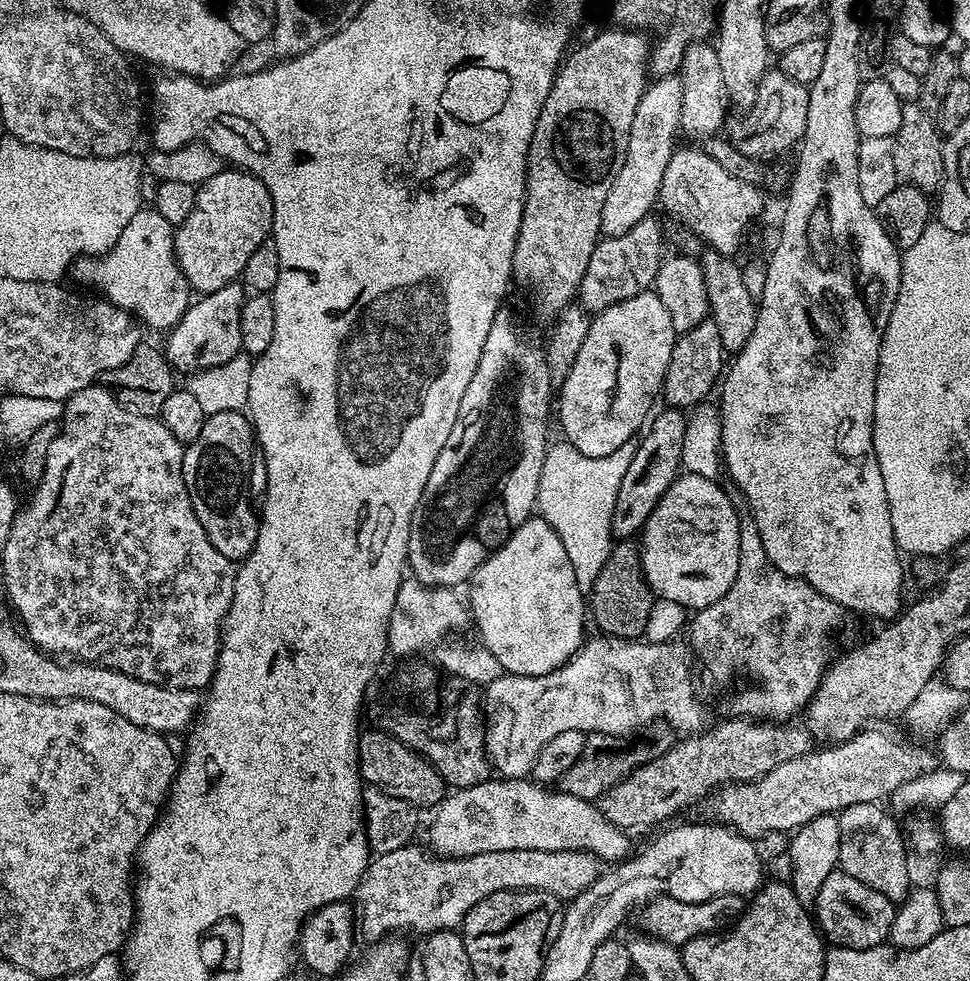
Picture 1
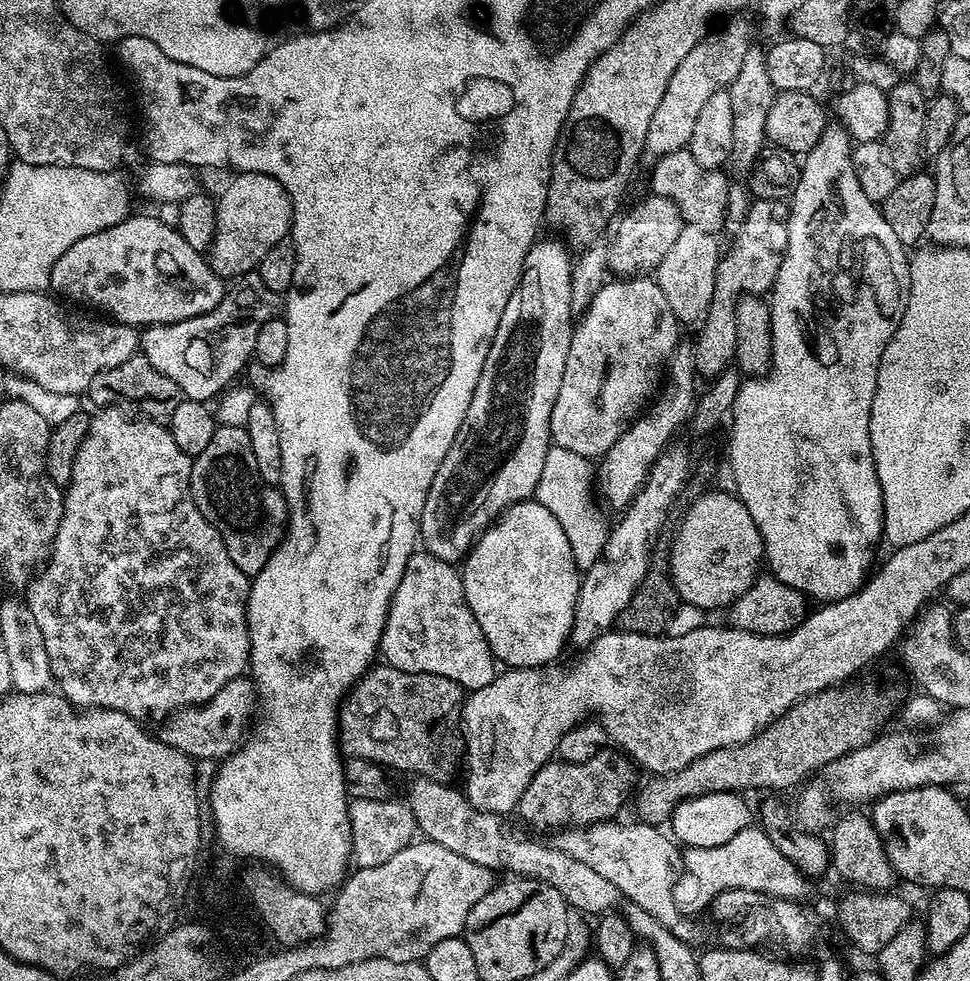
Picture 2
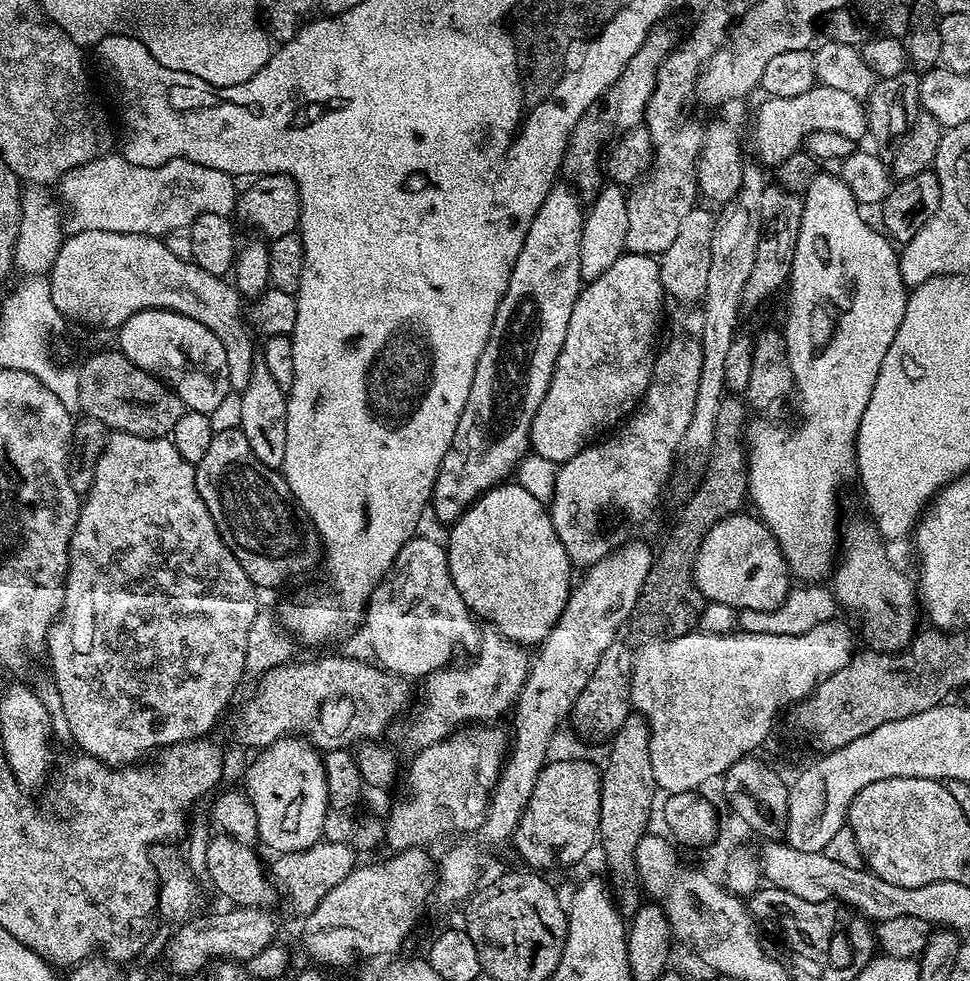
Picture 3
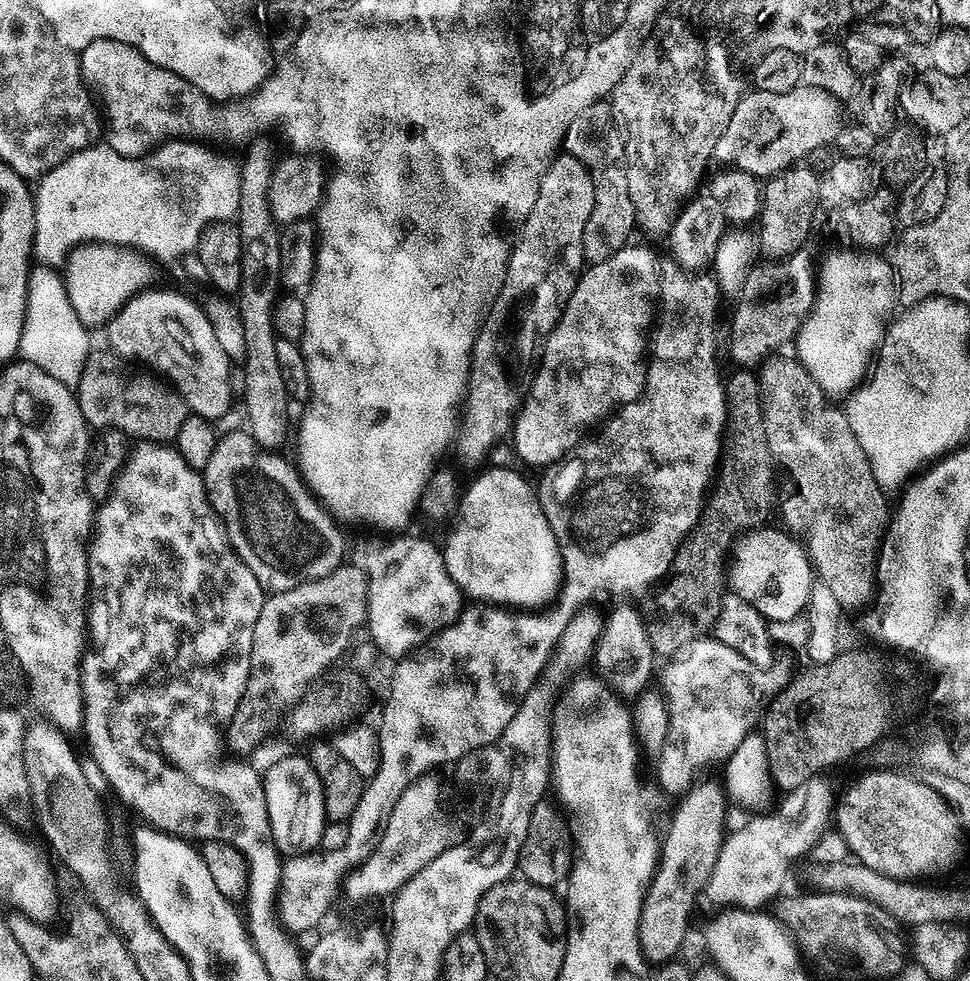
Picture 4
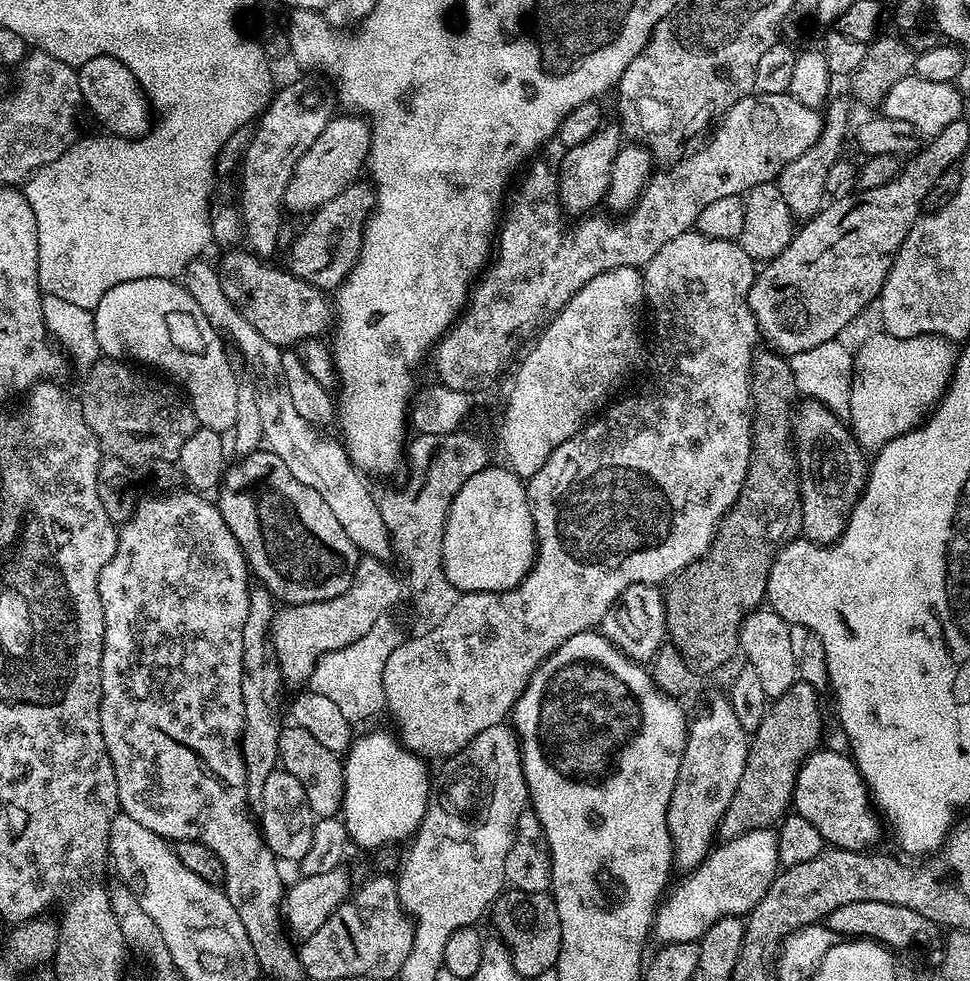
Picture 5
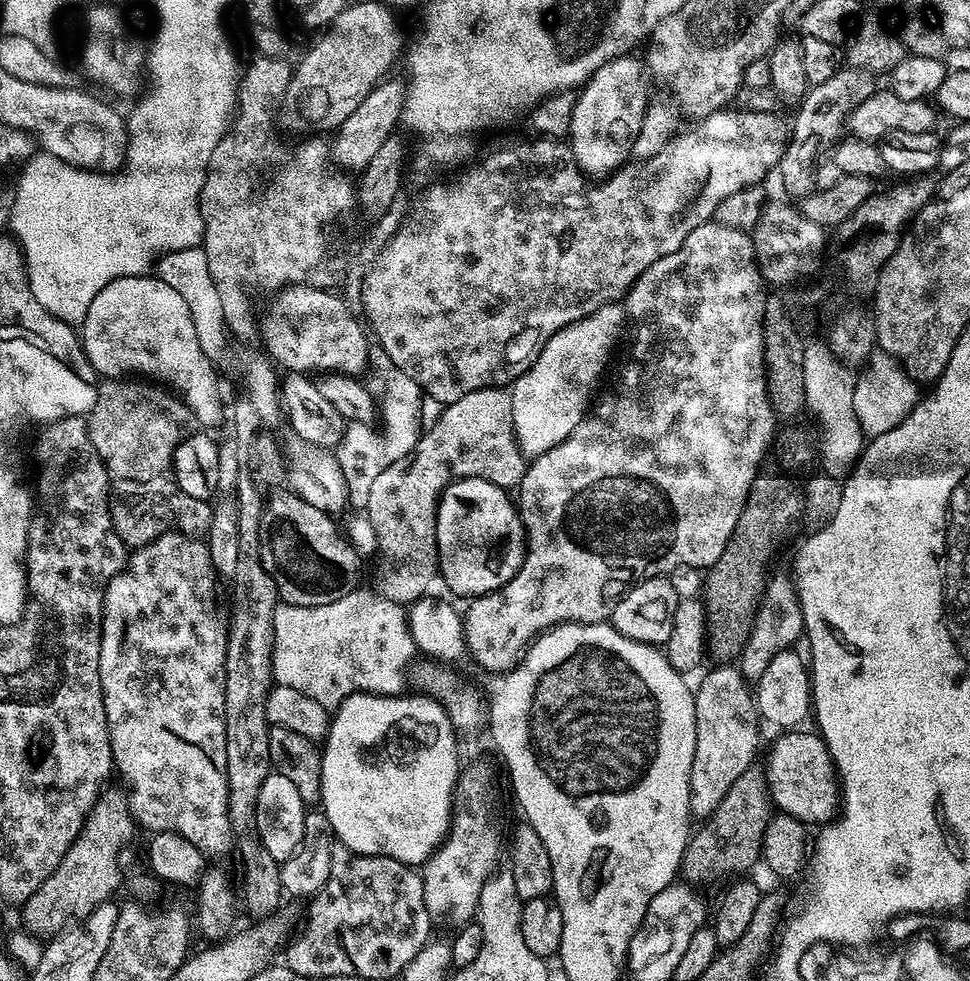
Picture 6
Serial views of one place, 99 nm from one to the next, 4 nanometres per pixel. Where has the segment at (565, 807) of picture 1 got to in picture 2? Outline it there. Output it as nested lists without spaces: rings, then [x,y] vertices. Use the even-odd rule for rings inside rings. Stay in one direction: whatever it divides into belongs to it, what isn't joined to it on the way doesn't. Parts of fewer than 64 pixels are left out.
[[[615,819],[583,828],[566,828],[555,833],[554,845],[570,857],[584,862],[608,879],[625,901],[642,906],[646,914],[654,914],[662,926],[666,926],[681,940],[693,946],[703,938],[704,932],[695,924],[691,915],[680,911],[672,891],[676,877],[682,868],[682,852],[677,841],[657,825],[635,822],[616,824]]]

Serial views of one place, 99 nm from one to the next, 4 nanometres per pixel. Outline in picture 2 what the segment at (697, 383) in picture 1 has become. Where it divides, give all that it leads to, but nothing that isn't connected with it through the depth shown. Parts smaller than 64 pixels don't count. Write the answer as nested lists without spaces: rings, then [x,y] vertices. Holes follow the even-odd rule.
[[[753,199],[744,220],[739,221],[736,241],[732,249],[720,257],[716,271],[716,289],[708,312],[699,325],[692,360],[701,377],[715,378],[733,363],[736,355],[736,327],[734,314],[736,302],[741,296],[760,296],[771,293],[774,278],[782,266],[782,258],[788,241],[788,204],[781,200]]]

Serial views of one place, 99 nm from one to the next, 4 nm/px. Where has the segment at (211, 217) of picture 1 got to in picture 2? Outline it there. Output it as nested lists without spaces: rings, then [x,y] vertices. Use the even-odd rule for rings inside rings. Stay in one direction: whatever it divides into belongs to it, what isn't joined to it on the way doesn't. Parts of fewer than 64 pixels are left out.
[[[241,172],[216,200],[216,233],[210,245],[210,263],[221,278],[239,278],[259,269],[270,246],[289,239],[292,231],[292,203],[286,190],[261,172]]]

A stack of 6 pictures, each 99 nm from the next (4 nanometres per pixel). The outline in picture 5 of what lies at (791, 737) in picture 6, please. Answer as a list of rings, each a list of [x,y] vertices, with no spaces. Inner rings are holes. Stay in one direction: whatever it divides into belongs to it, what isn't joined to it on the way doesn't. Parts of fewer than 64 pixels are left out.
[[[824,751],[811,752],[800,765],[796,775],[796,785],[792,791],[794,812],[806,818],[814,829],[821,832],[821,838],[833,848],[848,848],[851,852],[871,849],[871,844],[876,844],[880,840],[882,820],[868,794],[868,787],[864,785],[864,780],[860,777],[860,771],[856,769],[856,761],[851,755],[845,753],[843,756],[840,752]]]

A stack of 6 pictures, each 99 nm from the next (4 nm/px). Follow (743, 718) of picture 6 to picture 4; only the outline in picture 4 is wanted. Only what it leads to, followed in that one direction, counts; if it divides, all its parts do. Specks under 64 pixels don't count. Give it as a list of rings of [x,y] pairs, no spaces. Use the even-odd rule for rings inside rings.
[[[704,780],[687,789],[679,797],[676,809],[668,820],[668,829],[662,832],[660,859],[656,861],[656,873],[644,895],[638,938],[645,961],[660,964],[669,961],[684,944],[688,936],[688,914],[697,892],[705,885],[719,848],[726,837],[724,830],[724,796],[726,792],[718,783]]]

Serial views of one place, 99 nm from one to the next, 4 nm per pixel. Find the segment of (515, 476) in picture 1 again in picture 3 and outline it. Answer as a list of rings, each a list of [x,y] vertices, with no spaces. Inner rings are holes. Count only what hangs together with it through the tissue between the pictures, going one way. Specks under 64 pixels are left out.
[[[553,186],[550,194],[546,194],[546,202],[542,202],[534,222],[530,222],[526,242],[522,242],[522,254],[518,254],[518,262],[514,262],[506,294],[496,311],[486,350],[482,350],[482,358],[478,358],[470,398],[466,398],[462,418],[458,418],[458,430],[454,430],[450,450],[446,450],[446,458],[440,463],[436,485],[432,487],[430,512],[445,526],[455,524],[479,496],[505,483],[520,467],[520,461],[529,455],[534,414],[538,406],[542,406],[542,398],[546,398],[562,342],[566,342],[566,326],[570,326],[570,314],[582,287],[580,251],[586,208],[580,205],[581,197],[571,187],[560,187]]]

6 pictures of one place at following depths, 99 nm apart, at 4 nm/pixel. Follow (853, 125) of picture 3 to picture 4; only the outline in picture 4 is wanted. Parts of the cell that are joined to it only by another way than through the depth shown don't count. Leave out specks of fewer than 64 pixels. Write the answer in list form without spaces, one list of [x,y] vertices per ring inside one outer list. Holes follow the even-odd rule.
[[[805,86],[790,90],[786,94],[745,91],[730,118],[730,126],[726,126],[726,134],[718,142],[717,153],[721,157],[724,155],[736,167],[734,169],[747,176],[757,178],[779,176],[788,168],[799,165],[812,150],[825,147],[835,141],[836,135],[839,134],[842,127],[840,108],[842,112],[841,101],[835,97],[820,89]]]

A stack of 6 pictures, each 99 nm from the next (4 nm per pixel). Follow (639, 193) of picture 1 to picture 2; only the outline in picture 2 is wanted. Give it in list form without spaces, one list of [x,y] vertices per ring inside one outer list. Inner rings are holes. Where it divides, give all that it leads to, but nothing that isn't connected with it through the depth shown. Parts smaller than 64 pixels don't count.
[[[732,18],[723,26],[717,27],[708,33],[674,70],[658,108],[650,118],[646,130],[644,147],[652,158],[659,158],[671,152],[678,152],[688,147],[691,130],[694,128],[695,119],[698,118],[702,108],[715,92],[727,89],[732,79],[742,70],[742,62],[750,50],[748,44],[748,24],[744,18]]]

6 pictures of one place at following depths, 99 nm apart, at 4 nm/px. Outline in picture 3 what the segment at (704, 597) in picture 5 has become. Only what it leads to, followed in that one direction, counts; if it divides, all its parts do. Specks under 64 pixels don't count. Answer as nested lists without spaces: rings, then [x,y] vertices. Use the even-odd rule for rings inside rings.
[[[736,394],[725,395],[724,401],[718,406],[718,418],[714,422],[714,446],[703,465],[704,477],[693,490],[692,497],[685,502],[680,521],[673,526],[664,549],[655,557],[642,586],[642,594],[632,611],[631,623],[636,624],[644,638],[673,640],[697,627],[706,601],[692,581],[694,553],[700,549],[700,540],[708,533],[710,526],[741,511],[748,500],[747,411],[745,401]]]

